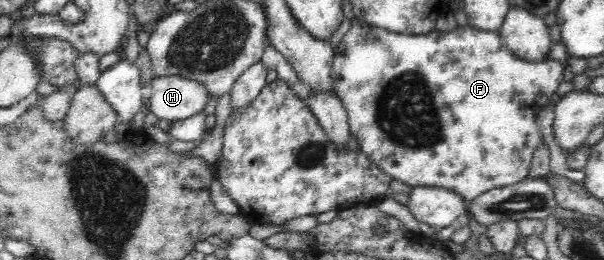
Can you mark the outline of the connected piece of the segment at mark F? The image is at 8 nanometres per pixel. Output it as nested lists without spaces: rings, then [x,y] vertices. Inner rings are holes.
[[[356,17],[352,20],[352,27],[348,35],[345,35],[342,43],[336,47],[331,65],[331,78],[335,83],[335,91],[346,109],[349,130],[360,144],[360,151],[392,179],[398,179],[410,187],[448,188],[448,190],[458,192],[458,195],[461,195],[467,202],[491,189],[508,187],[527,177],[532,155],[543,141],[536,123],[536,98],[539,95],[552,96],[558,85],[568,77],[568,67],[562,66],[562,63],[552,58],[542,59],[541,62],[526,62],[506,48],[506,44],[498,33],[482,31],[480,28],[470,27],[467,23],[462,26],[456,25],[450,31],[434,29],[424,35],[400,35],[396,32],[390,34],[380,30],[376,31],[366,22],[360,25]]]

